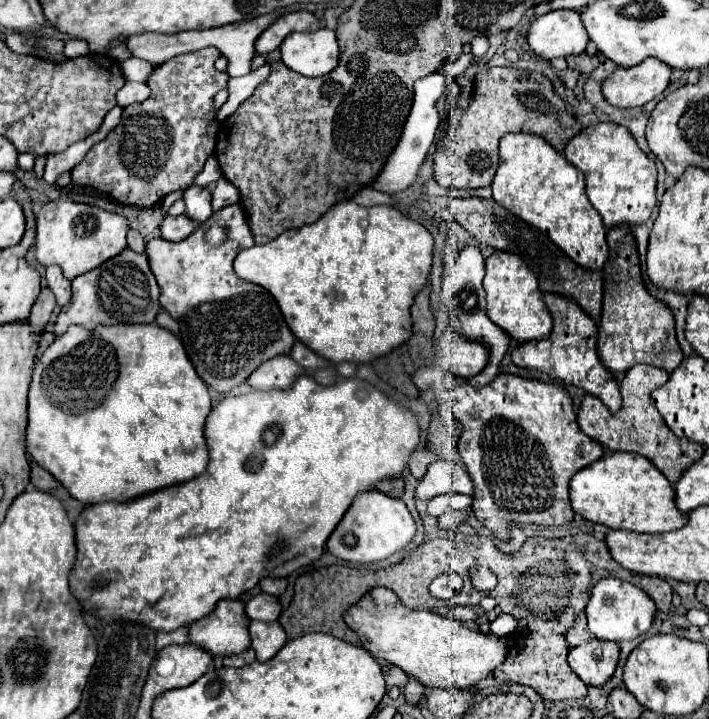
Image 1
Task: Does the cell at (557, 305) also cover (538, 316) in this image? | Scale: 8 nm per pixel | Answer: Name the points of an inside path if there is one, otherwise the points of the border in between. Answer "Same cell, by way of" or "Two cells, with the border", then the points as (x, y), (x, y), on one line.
Two cells, with the border (518, 344), (526, 341), (537, 341), (550, 335), (553, 321), (543, 298), (544, 293)

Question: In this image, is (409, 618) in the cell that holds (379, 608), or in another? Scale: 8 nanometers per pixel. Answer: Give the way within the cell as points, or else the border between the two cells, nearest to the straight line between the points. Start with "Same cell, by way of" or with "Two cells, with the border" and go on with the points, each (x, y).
Same cell, by way of (405, 622)

